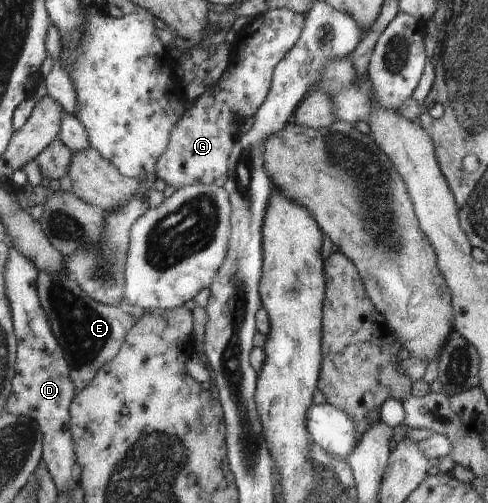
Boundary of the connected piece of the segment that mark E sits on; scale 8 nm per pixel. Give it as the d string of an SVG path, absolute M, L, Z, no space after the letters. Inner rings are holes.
M65 270L59 275L38 271L36 282L41 307L46 311L53 337L61 342L71 381L79 393L91 383L97 370L117 355L136 321L122 306L109 307L93 301Z

